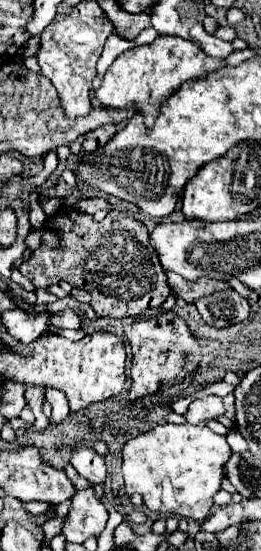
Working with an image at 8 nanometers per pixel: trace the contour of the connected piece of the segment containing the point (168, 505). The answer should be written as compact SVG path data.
M165 423L147 433L137 435L123 447L123 479L125 495L139 493L143 503L163 515L179 515L203 521L213 507L213 495L225 479L225 461L231 447L225 435L213 433L205 425L173 425Z

